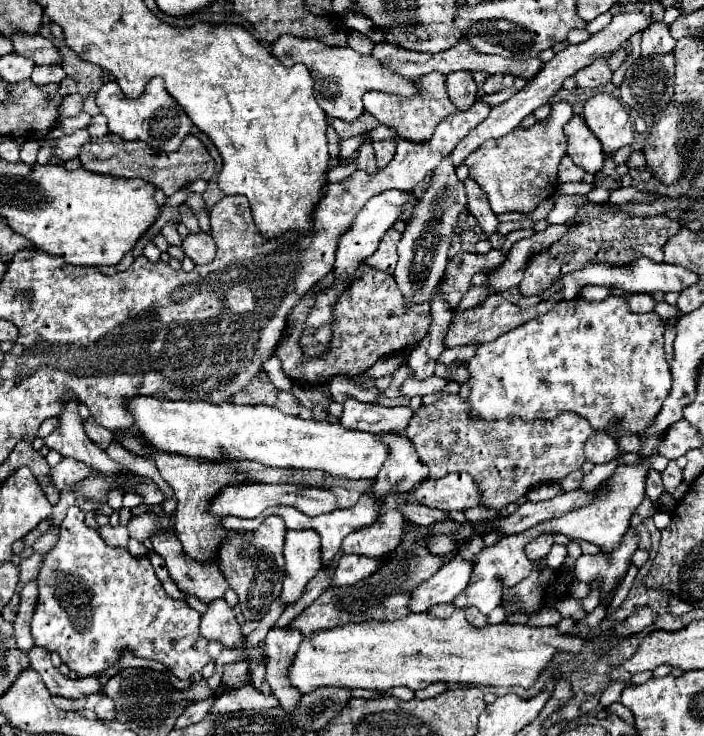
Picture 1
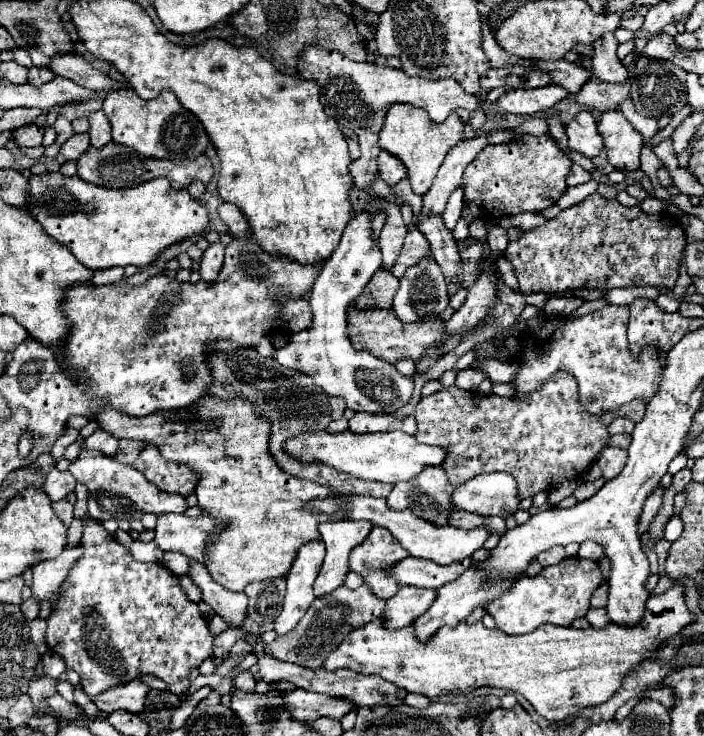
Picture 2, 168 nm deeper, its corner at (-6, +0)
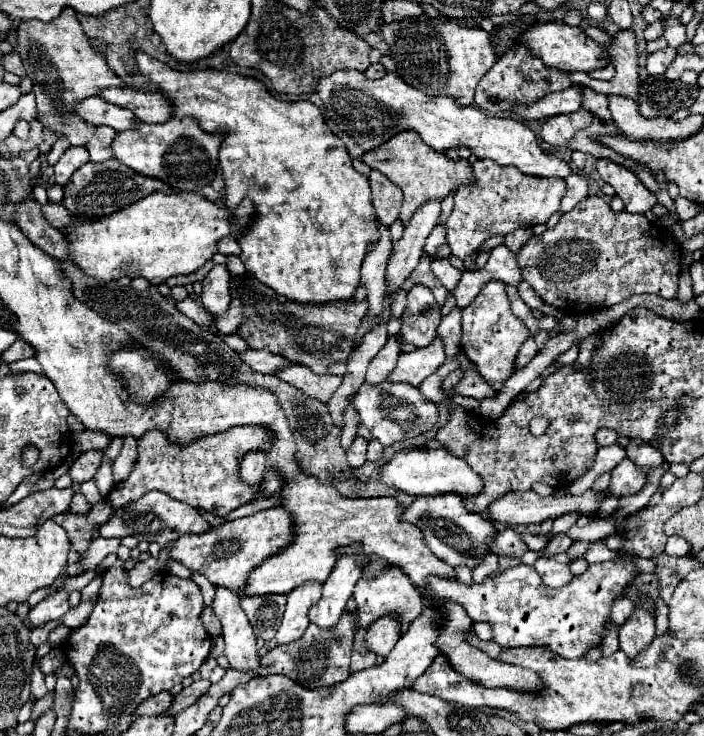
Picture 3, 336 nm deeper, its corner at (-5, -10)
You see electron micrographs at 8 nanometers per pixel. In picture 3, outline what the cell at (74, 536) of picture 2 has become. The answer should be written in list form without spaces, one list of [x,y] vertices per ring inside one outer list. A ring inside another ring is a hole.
[[[87,480],[85,484],[81,484],[81,492],[85,494],[85,498],[89,502],[99,502],[101,500],[101,494],[99,494],[99,490],[95,486],[95,480]]]

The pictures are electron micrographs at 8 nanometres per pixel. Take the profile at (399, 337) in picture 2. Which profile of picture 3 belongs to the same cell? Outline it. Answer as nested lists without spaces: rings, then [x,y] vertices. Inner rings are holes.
[[[243,274],[243,276],[231,276],[229,282],[229,294],[231,298],[239,298],[243,306],[245,320],[239,326],[237,334],[255,350],[269,350],[271,354],[279,354],[291,362],[299,362],[303,366],[309,366],[315,374],[337,374],[341,376],[341,368],[347,364],[347,356],[351,354],[351,338],[355,336],[355,330],[367,312],[367,300],[355,304],[355,302],[333,302],[333,304],[297,304],[281,294],[275,294],[269,286],[263,286],[257,278]]]

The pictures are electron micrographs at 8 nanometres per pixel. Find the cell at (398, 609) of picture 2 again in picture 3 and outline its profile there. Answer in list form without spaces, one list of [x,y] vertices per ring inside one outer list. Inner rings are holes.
[[[379,618],[369,626],[365,634],[365,646],[377,656],[387,656],[397,640],[399,640],[399,632],[395,618]]]

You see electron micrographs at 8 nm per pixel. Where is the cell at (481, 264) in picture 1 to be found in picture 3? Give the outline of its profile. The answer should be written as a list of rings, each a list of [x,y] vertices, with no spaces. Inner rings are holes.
[[[591,196],[563,214],[555,228],[533,236],[517,258],[523,266],[523,280],[541,300],[579,316],[643,292],[675,300],[683,254],[667,228],[651,224],[643,214],[613,212],[605,198]]]

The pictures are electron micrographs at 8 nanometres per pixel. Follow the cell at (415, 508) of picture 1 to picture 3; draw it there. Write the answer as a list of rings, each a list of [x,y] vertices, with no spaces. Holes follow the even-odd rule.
[[[507,528],[507,530],[499,530],[495,536],[495,546],[491,546],[491,550],[499,556],[513,556],[513,558],[521,558],[527,552],[527,544],[523,542],[523,538]]]

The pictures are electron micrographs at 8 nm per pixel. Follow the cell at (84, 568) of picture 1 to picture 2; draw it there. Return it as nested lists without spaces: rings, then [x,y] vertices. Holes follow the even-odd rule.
[[[84,518],[82,520],[82,542],[80,542],[80,548],[82,548],[82,556],[74,562],[74,566],[70,568],[64,584],[60,586],[60,598],[56,602],[56,606],[52,608],[52,614],[46,618],[46,646],[60,654],[66,662],[68,668],[72,668],[74,672],[80,674],[82,678],[82,688],[84,692],[92,698],[92,696],[98,696],[100,692],[108,690],[110,686],[116,686],[116,684],[124,684],[124,682],[130,682],[134,680],[138,674],[154,674],[158,678],[162,678],[166,684],[176,684],[176,682],[182,682],[188,678],[190,670],[198,668],[204,660],[212,658],[212,634],[208,630],[208,622],[206,618],[200,614],[198,606],[194,602],[190,602],[186,598],[186,594],[182,592],[176,576],[162,564],[142,564],[142,562],[136,562],[132,558],[132,554],[128,552],[128,548],[124,548],[120,542],[116,542],[116,538],[112,534],[108,534],[102,526],[100,520],[94,520],[94,518]]]

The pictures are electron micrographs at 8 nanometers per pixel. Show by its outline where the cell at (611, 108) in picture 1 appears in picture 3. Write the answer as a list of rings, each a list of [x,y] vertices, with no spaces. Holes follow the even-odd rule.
[[[601,158],[597,162],[597,172],[607,184],[615,188],[615,194],[625,204],[625,212],[645,214],[657,204],[657,198],[641,184],[641,180],[631,170]]]

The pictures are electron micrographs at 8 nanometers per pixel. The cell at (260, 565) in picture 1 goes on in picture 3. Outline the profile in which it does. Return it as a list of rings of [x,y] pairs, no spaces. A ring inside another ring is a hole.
[[[263,594],[263,596],[241,596],[241,608],[245,610],[255,636],[271,642],[279,628],[285,610],[285,596]]]

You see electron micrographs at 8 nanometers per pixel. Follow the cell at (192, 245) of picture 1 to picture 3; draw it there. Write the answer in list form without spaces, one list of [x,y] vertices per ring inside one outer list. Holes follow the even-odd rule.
[[[215,266],[203,280],[203,294],[201,304],[213,316],[223,316],[229,310],[231,296],[229,296],[229,270],[227,266]]]

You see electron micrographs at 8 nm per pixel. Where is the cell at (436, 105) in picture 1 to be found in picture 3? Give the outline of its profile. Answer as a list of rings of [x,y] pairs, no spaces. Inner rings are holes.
[[[413,130],[397,134],[395,138],[387,140],[383,146],[365,152],[361,156],[361,160],[367,166],[371,166],[373,170],[379,170],[383,176],[387,176],[395,186],[399,186],[403,190],[405,200],[401,206],[401,222],[405,226],[409,224],[415,210],[419,206],[423,206],[427,200],[441,202],[445,196],[455,192],[459,186],[475,184],[475,176],[473,176],[467,160],[451,162],[445,154],[439,154],[439,152],[433,152],[431,148],[427,148]]]

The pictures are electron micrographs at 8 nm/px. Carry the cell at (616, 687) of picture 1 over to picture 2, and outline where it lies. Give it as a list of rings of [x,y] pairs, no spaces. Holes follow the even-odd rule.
[[[667,688],[647,690],[646,696],[652,700],[662,703],[666,708],[674,706],[674,698],[672,698],[672,692]]]

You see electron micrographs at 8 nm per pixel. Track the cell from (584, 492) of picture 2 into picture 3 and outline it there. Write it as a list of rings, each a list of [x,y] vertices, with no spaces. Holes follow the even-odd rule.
[[[565,514],[563,518],[555,518],[553,520],[553,534],[557,536],[557,534],[561,534],[561,532],[567,532],[573,524],[577,522],[577,518],[575,518],[575,514]]]

